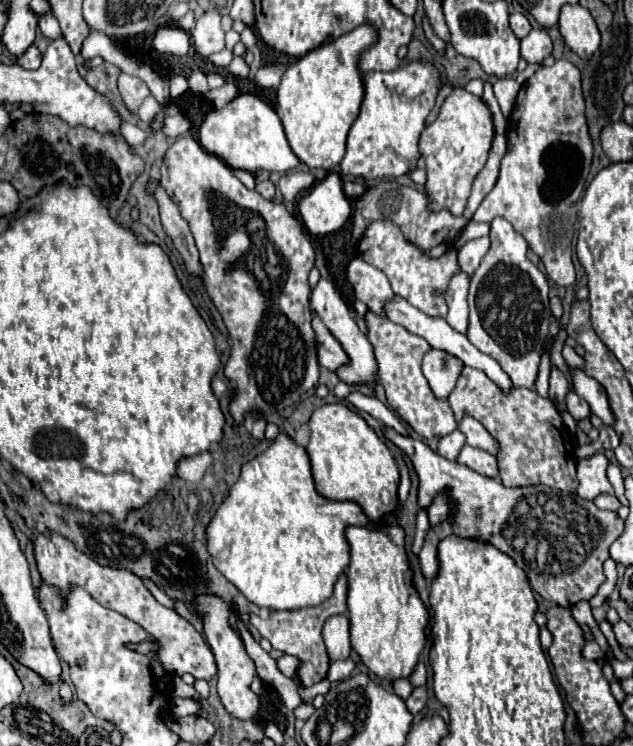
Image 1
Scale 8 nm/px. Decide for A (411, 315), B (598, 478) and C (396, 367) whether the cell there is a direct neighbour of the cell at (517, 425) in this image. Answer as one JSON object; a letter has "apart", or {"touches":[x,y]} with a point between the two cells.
{"A":{"touches":[489,378]},"B":{"touches":[576,476]},"C":{"touches":[452,410]}}

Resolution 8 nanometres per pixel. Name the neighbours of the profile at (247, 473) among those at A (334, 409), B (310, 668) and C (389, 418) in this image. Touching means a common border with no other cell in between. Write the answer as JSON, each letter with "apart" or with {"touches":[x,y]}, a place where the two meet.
{"A":{"touches":[332,498]},"B":{"touches":[311,606]},"C":"apart"}

